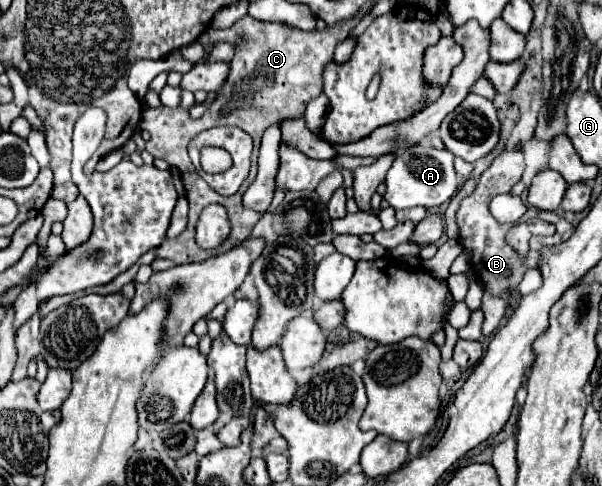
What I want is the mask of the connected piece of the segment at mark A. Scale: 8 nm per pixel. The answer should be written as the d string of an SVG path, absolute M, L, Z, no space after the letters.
M416 144L412 148L400 150L398 158L394 160L392 168L386 176L386 194L384 198L390 202L394 210L404 208L434 208L448 202L458 192L460 178L454 170L454 156L448 150L436 150L426 144Z

